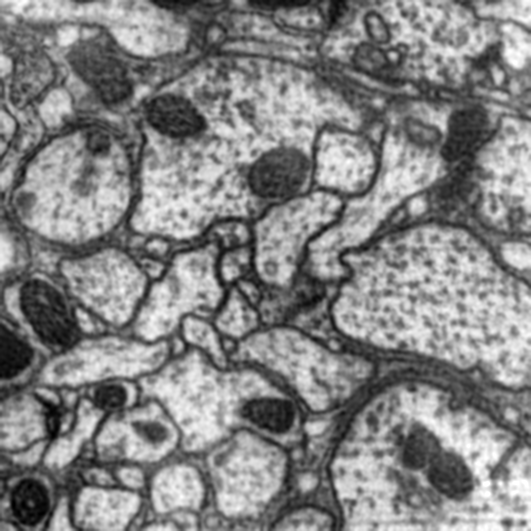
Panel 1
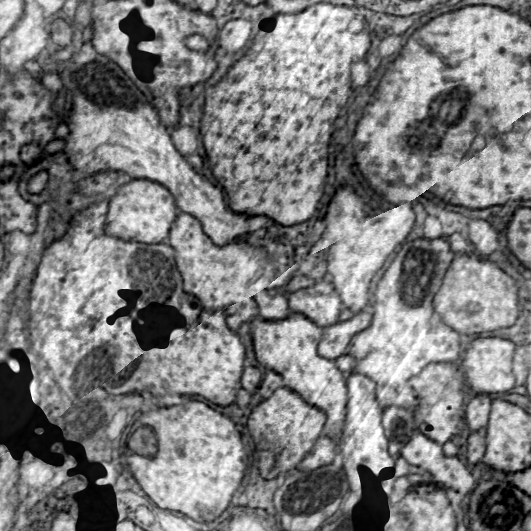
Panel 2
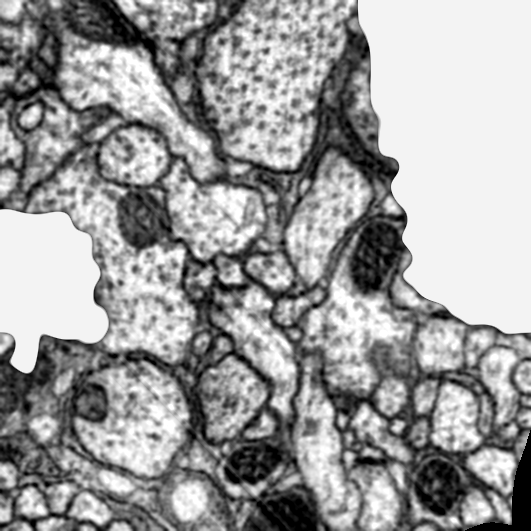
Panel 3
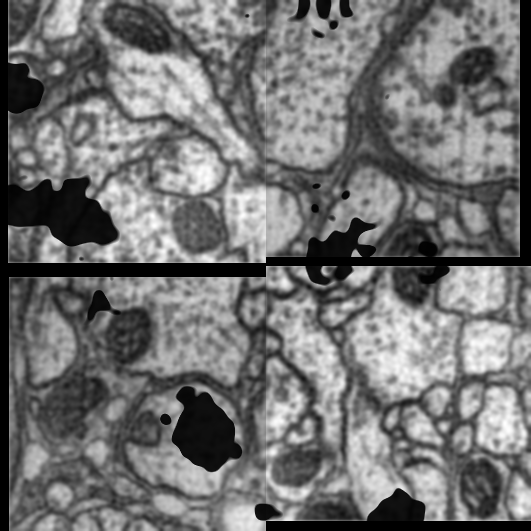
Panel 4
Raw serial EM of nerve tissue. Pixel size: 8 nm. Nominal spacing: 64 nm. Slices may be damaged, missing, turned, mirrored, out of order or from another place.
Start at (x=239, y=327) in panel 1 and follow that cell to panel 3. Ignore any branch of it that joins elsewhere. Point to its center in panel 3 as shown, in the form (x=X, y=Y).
(x=275, y=272)

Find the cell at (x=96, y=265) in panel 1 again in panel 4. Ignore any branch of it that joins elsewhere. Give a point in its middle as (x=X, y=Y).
(x=275, y=397)

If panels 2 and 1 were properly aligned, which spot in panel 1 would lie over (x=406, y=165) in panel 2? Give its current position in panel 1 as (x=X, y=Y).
(x=391, y=429)

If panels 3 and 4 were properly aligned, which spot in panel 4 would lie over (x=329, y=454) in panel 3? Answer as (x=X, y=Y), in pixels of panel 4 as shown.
(x=377, y=454)

